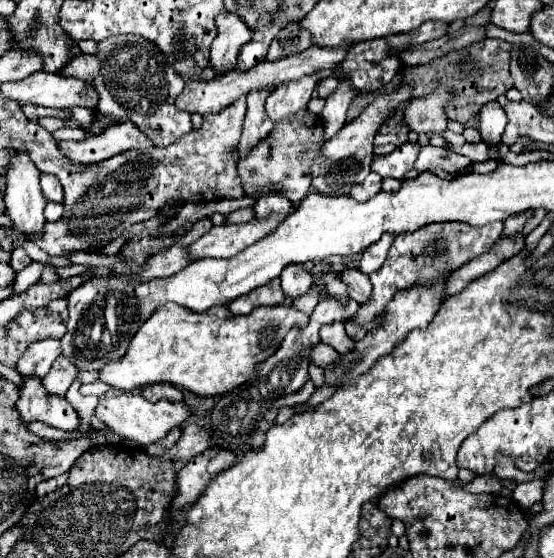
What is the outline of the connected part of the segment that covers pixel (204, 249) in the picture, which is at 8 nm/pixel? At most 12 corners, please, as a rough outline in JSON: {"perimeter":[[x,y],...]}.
{"perimeter":[[281,215],[213,227],[187,247],[189,263],[233,257],[265,237]]}

